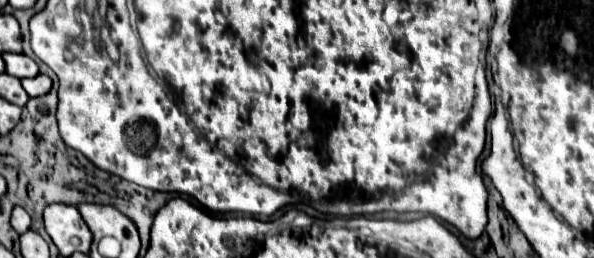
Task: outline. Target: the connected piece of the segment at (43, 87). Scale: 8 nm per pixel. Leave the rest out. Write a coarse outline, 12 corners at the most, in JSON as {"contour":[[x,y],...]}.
{"contour":[[46,74],[24,78],[22,86],[30,98],[44,96],[52,82]]}

